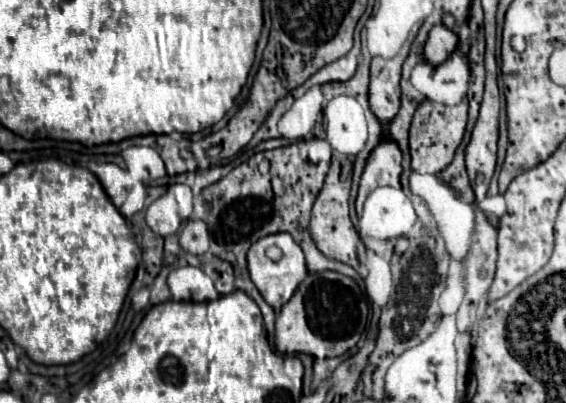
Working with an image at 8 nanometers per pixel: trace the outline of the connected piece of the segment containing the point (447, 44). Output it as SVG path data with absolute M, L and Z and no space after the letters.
M436 24L432 30L430 30L430 36L426 40L426 46L424 46L424 58L428 64L432 66L438 66L442 64L444 60L448 60L448 56L456 50L458 46L458 38L456 34L446 28L444 24Z

